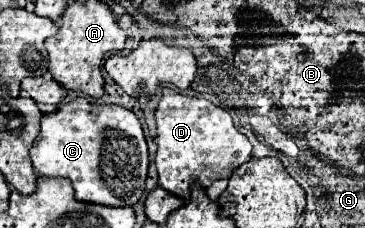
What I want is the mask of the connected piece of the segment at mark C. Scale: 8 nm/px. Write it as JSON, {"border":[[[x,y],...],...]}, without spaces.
{"border":[[[76,98],[70,104],[60,106],[54,114],[42,118],[40,134],[30,148],[30,158],[38,176],[44,178],[68,178],[74,186],[74,196],[80,202],[104,204],[104,206],[134,206],[144,190],[148,176],[148,146],[142,126],[132,110],[122,106],[100,106],[86,98]]]}

